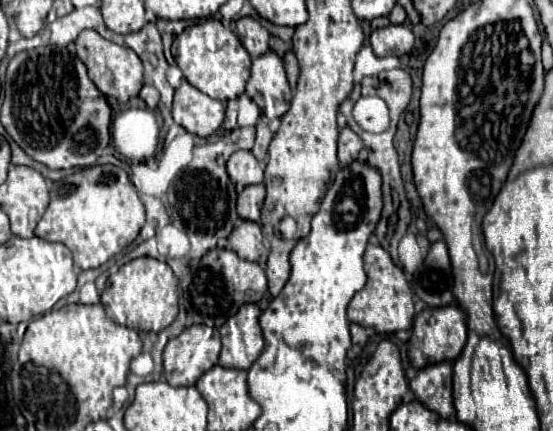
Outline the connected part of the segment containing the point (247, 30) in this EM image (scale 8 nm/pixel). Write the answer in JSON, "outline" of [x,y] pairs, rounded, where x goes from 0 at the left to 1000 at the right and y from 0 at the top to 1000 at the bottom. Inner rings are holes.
{"outline":[[[458,39],[429,44],[429,81],[454,132],[468,132],[486,118],[486,72]]]}

